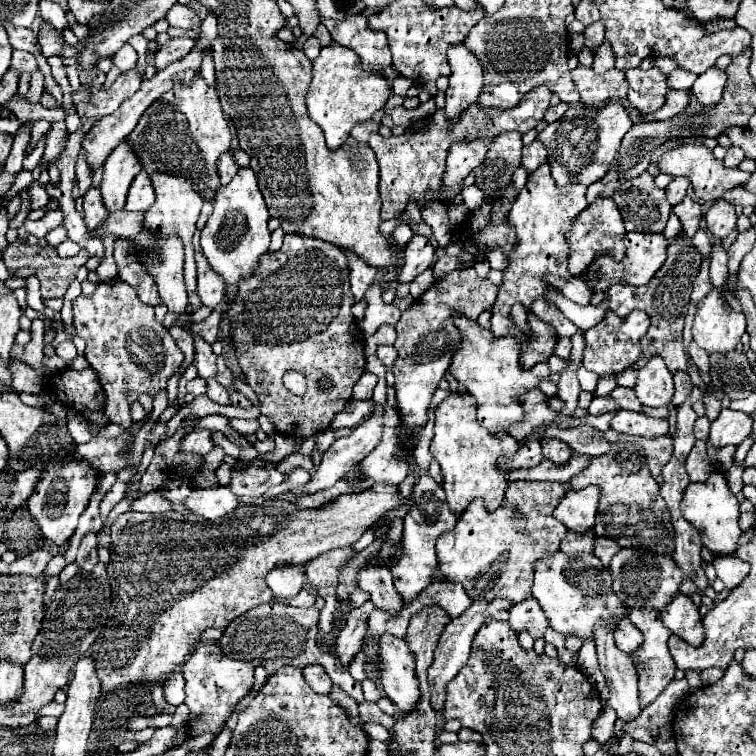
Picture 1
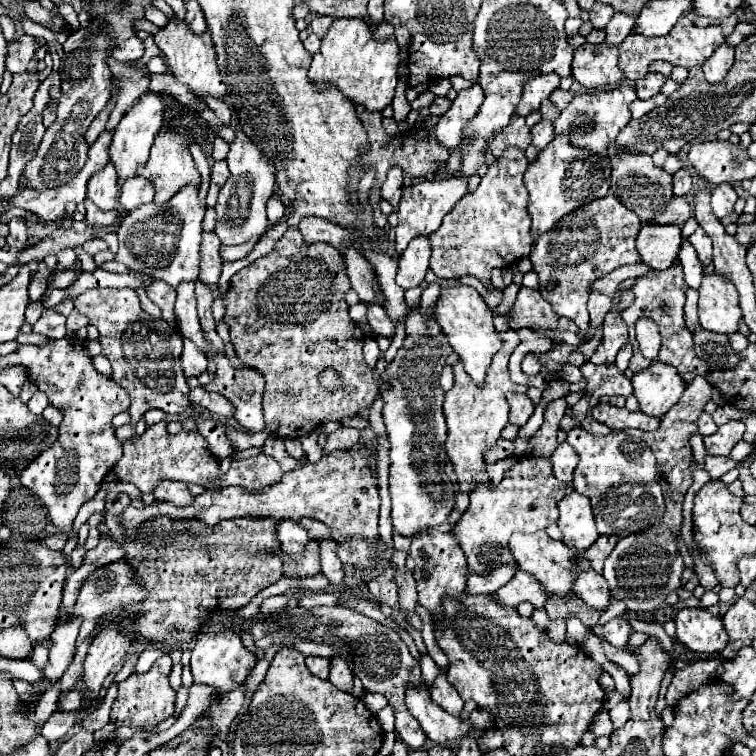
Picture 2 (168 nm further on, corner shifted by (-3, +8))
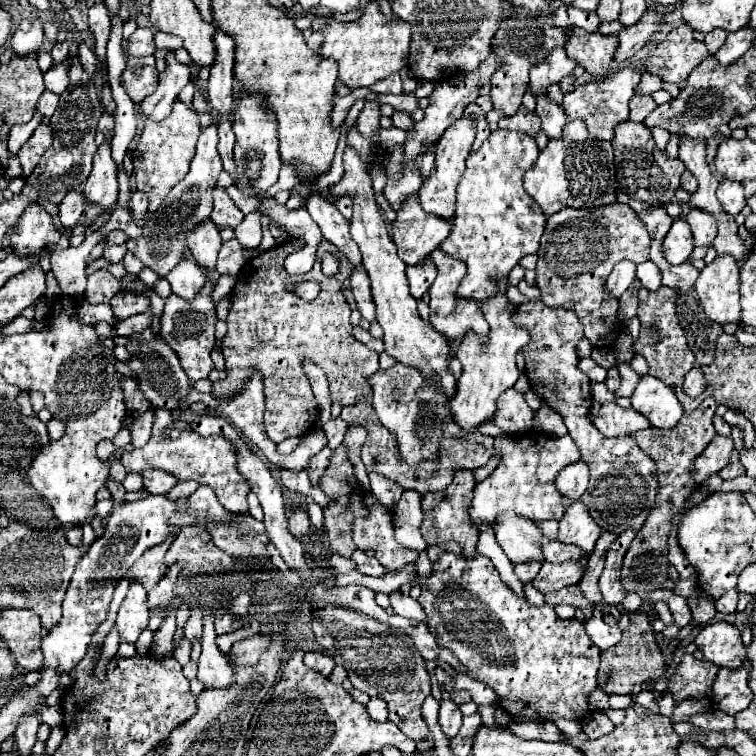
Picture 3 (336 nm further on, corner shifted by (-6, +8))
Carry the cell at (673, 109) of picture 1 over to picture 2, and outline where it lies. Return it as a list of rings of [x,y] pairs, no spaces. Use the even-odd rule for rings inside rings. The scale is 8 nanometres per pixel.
[[[657,93],[655,97],[651,97],[651,99],[647,99],[647,101],[637,99],[637,101],[633,101],[633,105],[631,105],[631,115],[633,115],[633,117],[641,117],[641,115],[649,113],[651,109],[659,107],[659,105],[665,103],[665,101],[667,101],[667,97],[665,97],[663,93]]]

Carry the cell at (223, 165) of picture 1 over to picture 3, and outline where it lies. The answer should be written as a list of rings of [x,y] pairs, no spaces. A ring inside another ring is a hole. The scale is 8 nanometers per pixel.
[[[214,189],[214,209],[210,219],[216,223],[216,227],[222,231],[226,227],[234,229],[244,219],[244,213],[234,205],[234,201],[228,197],[226,189]]]

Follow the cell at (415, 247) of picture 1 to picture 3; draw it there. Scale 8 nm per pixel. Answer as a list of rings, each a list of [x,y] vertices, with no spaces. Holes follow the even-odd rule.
[[[426,259],[420,265],[408,267],[406,269],[406,277],[408,277],[410,293],[414,295],[414,299],[422,299],[424,293],[430,289],[430,285],[436,279],[436,267],[432,267],[430,259]]]

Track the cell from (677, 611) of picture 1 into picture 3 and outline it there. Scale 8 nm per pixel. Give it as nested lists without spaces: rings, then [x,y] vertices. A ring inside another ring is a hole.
[[[726,621],[712,623],[700,629],[694,643],[702,651],[702,655],[716,667],[726,667],[732,671],[740,669],[746,661],[746,647],[740,639],[740,631]]]

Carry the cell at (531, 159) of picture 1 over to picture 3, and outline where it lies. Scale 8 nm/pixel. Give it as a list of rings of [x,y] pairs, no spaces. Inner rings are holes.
[[[540,93],[536,97],[536,113],[542,119],[542,129],[548,133],[550,139],[558,139],[560,131],[564,129],[568,117],[564,113],[564,107],[554,103],[546,93]]]

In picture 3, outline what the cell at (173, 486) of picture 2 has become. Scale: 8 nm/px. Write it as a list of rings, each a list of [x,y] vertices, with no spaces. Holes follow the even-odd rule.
[[[148,469],[142,473],[142,477],[144,477],[142,489],[146,489],[152,495],[166,495],[178,483],[174,475],[160,469]]]

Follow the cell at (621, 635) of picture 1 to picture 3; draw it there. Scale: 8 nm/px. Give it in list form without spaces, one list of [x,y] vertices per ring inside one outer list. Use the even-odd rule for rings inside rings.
[[[596,607],[596,609],[594,609],[592,617],[586,619],[584,627],[586,627],[586,633],[588,633],[588,637],[592,639],[592,643],[598,645],[600,649],[614,647],[614,645],[620,641],[620,637],[622,637],[618,625],[608,625],[608,623],[604,621],[602,607]]]

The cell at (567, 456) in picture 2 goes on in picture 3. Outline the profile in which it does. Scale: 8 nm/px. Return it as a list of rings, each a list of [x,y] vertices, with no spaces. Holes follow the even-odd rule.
[[[578,461],[568,465],[556,477],[556,489],[570,501],[578,501],[588,487],[588,465]]]

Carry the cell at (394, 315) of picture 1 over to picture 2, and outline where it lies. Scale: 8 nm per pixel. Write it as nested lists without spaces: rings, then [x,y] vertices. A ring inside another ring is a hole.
[[[347,249],[343,257],[345,257],[351,287],[357,291],[361,301],[381,305],[381,295],[375,295],[377,281],[373,279],[373,267],[369,267],[369,263],[365,263],[365,257],[357,249]]]

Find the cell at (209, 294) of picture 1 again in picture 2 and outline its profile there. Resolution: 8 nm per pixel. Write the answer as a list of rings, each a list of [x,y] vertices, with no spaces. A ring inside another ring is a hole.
[[[203,233],[201,251],[199,251],[199,255],[201,255],[199,281],[207,283],[207,285],[215,285],[219,281],[219,275],[221,275],[223,259],[219,255],[219,245],[221,245],[221,241],[217,239],[217,235]]]

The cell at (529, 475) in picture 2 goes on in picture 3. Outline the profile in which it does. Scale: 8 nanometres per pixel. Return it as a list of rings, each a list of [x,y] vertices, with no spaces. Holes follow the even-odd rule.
[[[538,431],[526,435],[498,435],[494,439],[494,457],[500,457],[500,463],[484,481],[474,487],[470,517],[478,529],[480,521],[486,521],[492,527],[496,515],[510,509],[532,521],[562,519],[566,511],[566,499],[558,493],[554,479],[566,465],[580,461],[580,451],[574,447],[570,435],[550,437]]]

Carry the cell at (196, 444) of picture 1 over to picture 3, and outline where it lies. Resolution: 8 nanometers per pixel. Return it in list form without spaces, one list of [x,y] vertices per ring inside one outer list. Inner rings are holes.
[[[286,241],[270,251],[258,253],[240,273],[236,287],[230,293],[230,313],[226,319],[228,333],[222,339],[222,353],[226,359],[228,377],[212,383],[212,395],[224,399],[242,391],[242,385],[250,379],[252,371],[260,371],[264,379],[264,425],[268,437],[276,443],[304,435],[314,427],[318,419],[318,405],[310,383],[300,367],[302,357],[310,357],[328,377],[332,401],[342,401],[350,405],[372,393],[368,377],[376,373],[378,353],[368,349],[364,343],[356,341],[350,333],[350,305],[340,293],[342,283],[352,275],[352,265],[344,261],[336,277],[324,277],[320,269],[320,259],[304,275],[288,275],[284,269],[284,259],[298,247],[292,241]],[[296,281],[316,281],[322,285],[318,299],[312,303],[302,301],[300,297],[288,291]]]

